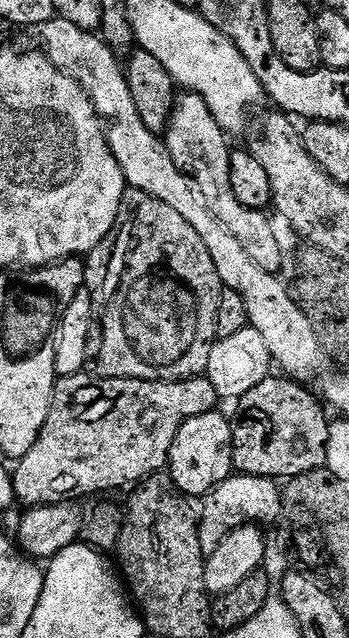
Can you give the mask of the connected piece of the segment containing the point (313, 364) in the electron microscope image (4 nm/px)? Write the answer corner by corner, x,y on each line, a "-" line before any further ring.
59,18
41,24
38,35
40,35
41,42
44,43
42,48
50,58
50,62
54,62
54,66
61,68
64,75
73,76
88,91
88,97
92,100
96,113
100,115
101,121
106,125
108,148
114,154
114,158
118,158
118,166
122,166
125,185
128,188
145,191
146,194
166,202
166,206
178,210
178,214
182,214
182,218
186,218
186,222
190,222
190,226
194,226
194,230
198,230
198,238
202,238
202,242
206,242
206,250
210,250
210,258
214,258
214,266
218,266
218,278
224,283
227,291
237,292
246,303
249,325
262,334
262,338
266,341
266,348
270,351
277,367
281,367
287,377
298,382
309,382
308,380
316,377
326,364
329,364
330,360
318,342
317,335
314,334
313,324
306,318
305,312
300,309
300,305
294,299
289,287
287,290
275,273
262,270
250,258
250,254
246,254
242,250
242,242
238,242
238,238
234,238
234,234
230,234
230,230
226,230
226,226
222,226
222,222
218,222
218,218
214,218
210,206
206,206
206,198
202,198
196,185
178,170
178,166
170,158
167,143
161,137
159,140
155,136
157,133
148,128
146,122
142,122
142,114
138,114
138,106
134,106
134,98
128,85
126,68
121,57
115,56
110,50
110,46
96,32
87,32
74,26
74,22
66,22

